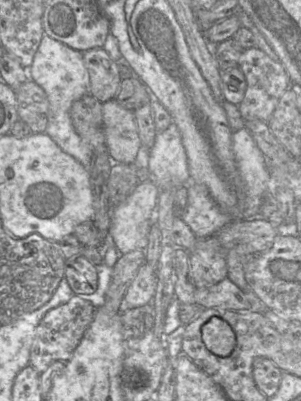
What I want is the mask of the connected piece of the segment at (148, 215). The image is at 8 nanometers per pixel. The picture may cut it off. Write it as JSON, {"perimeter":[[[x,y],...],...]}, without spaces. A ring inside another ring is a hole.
{"perimeter":[[[152,179],[138,182],[131,194],[112,208],[108,233],[122,254],[146,249],[160,192]]]}

